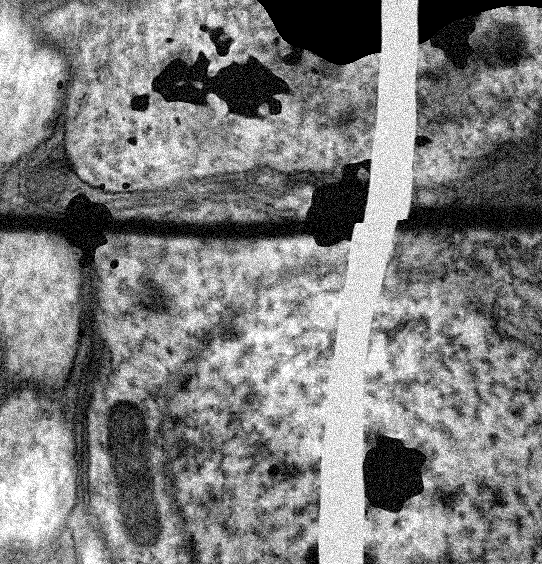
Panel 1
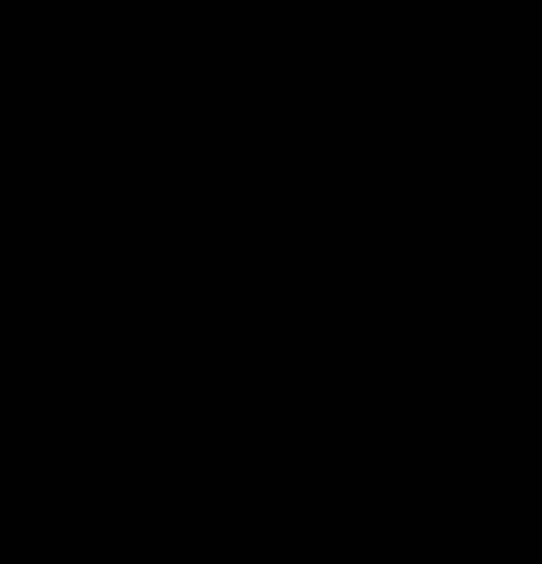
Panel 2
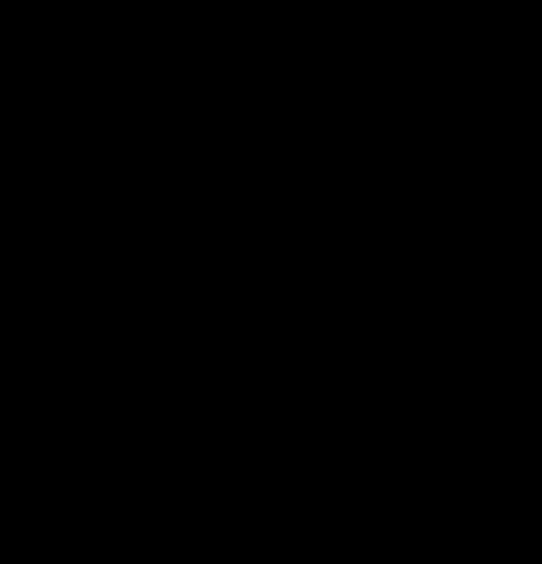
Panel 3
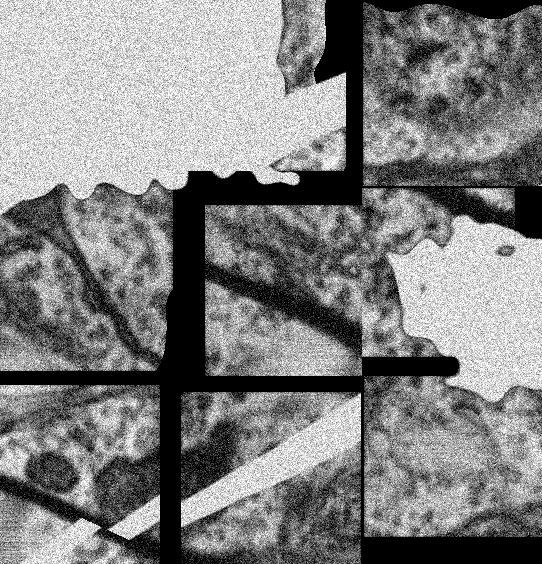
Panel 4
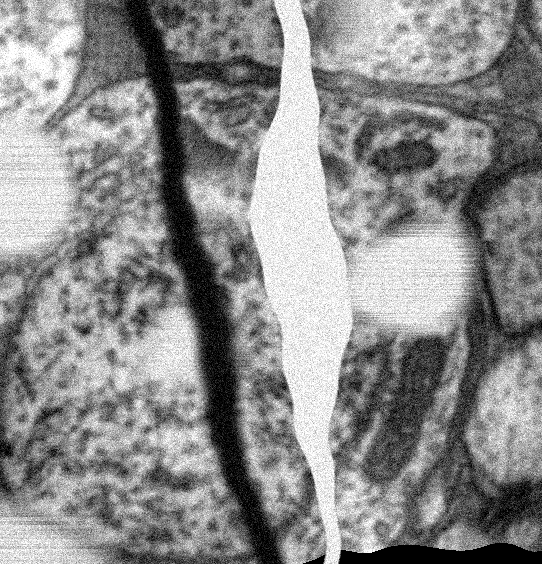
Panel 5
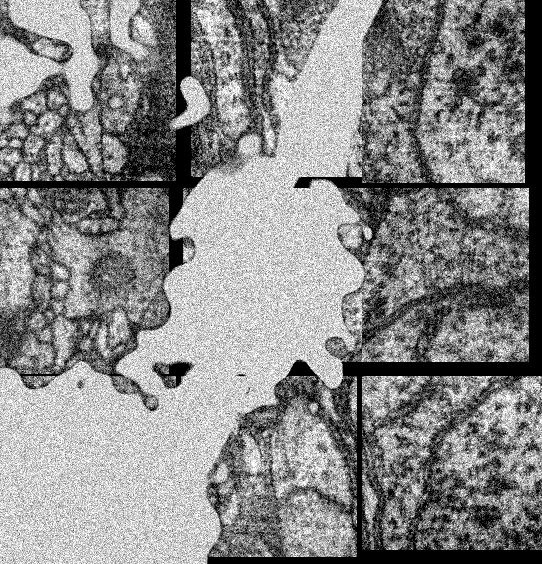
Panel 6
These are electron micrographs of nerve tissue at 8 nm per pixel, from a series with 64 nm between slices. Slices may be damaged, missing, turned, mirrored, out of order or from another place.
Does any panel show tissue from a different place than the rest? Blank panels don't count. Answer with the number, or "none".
6

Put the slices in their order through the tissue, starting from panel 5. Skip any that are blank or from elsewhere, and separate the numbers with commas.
5, 1, 4

